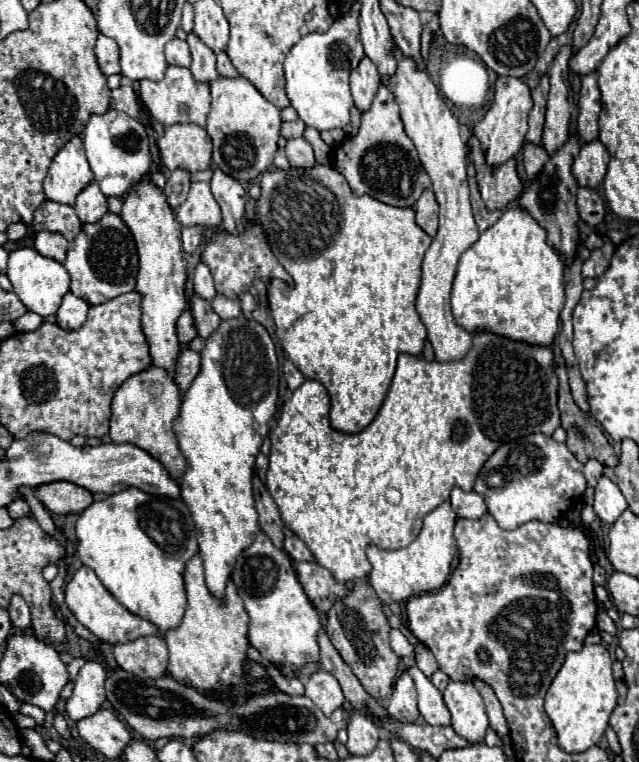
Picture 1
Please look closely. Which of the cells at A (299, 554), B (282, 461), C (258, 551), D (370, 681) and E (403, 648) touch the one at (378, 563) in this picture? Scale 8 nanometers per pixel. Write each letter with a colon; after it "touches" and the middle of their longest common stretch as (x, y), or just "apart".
A: apart
B: touches (404, 546)
C: apart
D: touches (376, 594)
E: apart

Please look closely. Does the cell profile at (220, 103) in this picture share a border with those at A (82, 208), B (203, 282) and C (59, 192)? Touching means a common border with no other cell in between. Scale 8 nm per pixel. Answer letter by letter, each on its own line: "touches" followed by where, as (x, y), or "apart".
A: apart
B: apart
C: apart

